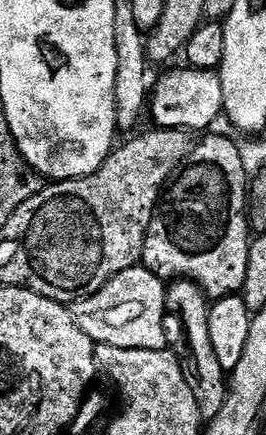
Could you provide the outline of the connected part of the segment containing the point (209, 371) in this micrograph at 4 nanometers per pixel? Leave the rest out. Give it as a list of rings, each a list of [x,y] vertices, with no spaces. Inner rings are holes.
[[[178,278],[168,285],[165,306],[170,317],[178,316],[181,319],[181,328],[185,331],[185,344],[189,347],[185,356],[183,355],[185,380],[189,384],[191,394],[197,399],[198,409],[204,415],[206,412],[206,417],[217,416],[225,401],[227,373],[219,366],[219,358],[215,358],[215,350],[211,346],[210,301],[193,281]]]

